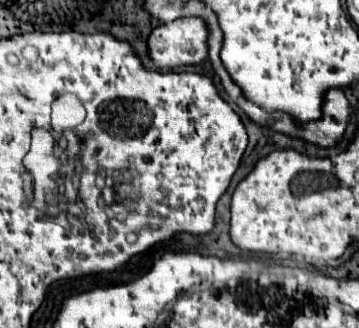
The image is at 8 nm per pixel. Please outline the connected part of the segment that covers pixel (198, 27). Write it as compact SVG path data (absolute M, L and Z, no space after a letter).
M184 17L156 27L148 37L148 55L154 69L198 65L206 59L208 31L202 19Z

